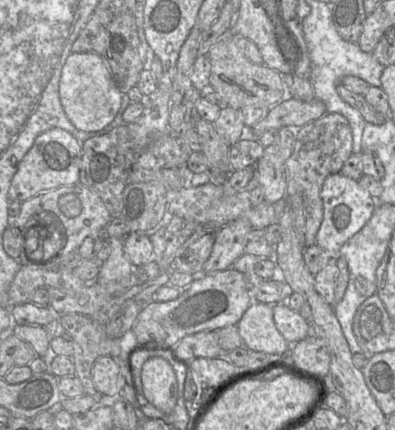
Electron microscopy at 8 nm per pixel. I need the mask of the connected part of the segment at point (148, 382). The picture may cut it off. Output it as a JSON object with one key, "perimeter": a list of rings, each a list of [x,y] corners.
{"perimeter":[[[151,357],[141,370],[143,394],[150,404],[163,413],[170,413],[176,406],[177,378],[171,364],[164,358]]]}

